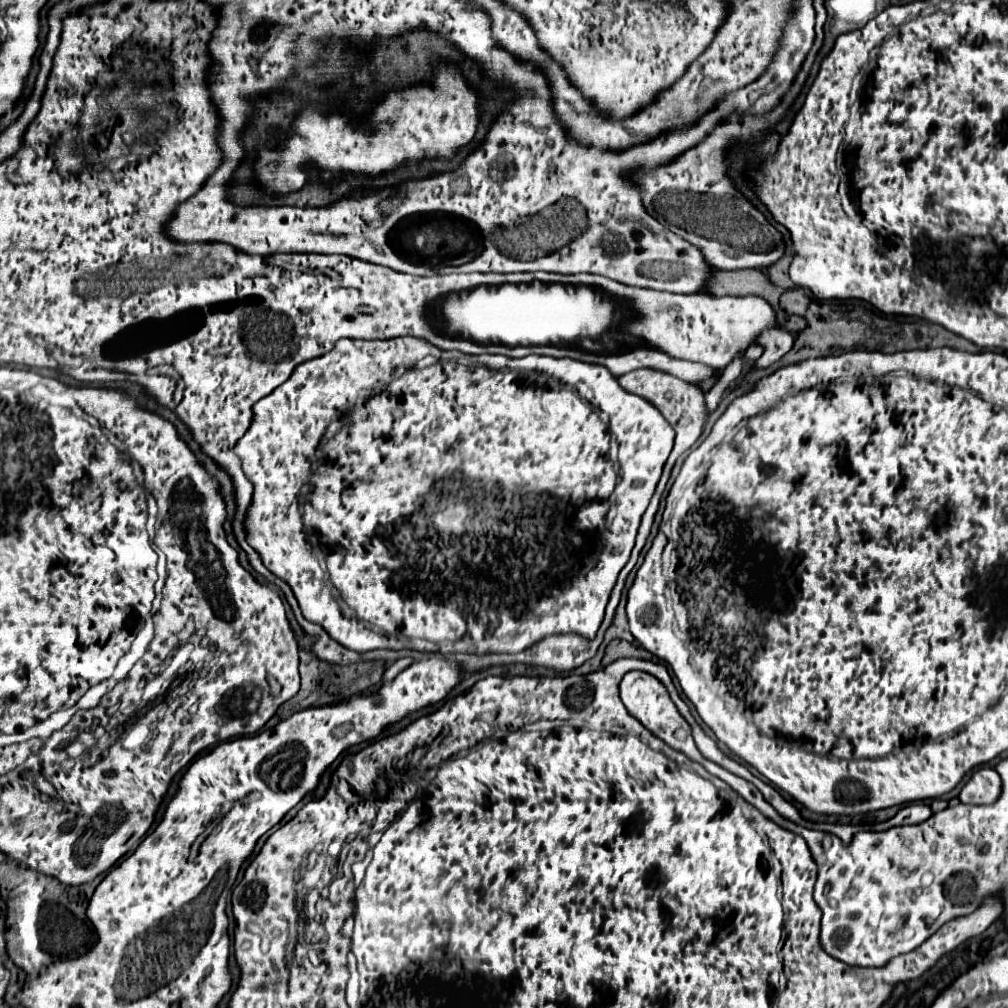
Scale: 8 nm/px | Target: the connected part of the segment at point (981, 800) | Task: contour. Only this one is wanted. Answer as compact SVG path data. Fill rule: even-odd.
M978 769L963 786L961 793L969 793L969 804L992 805L1002 793L1002 779L996 769Z

